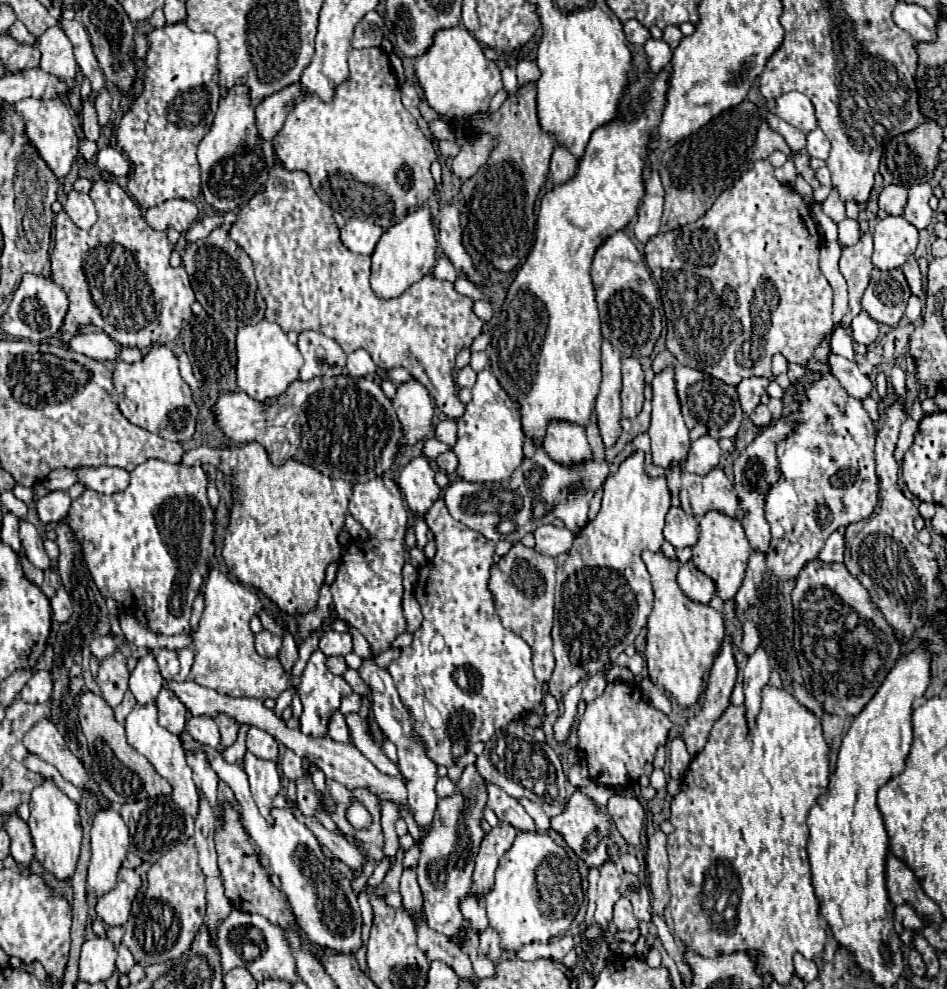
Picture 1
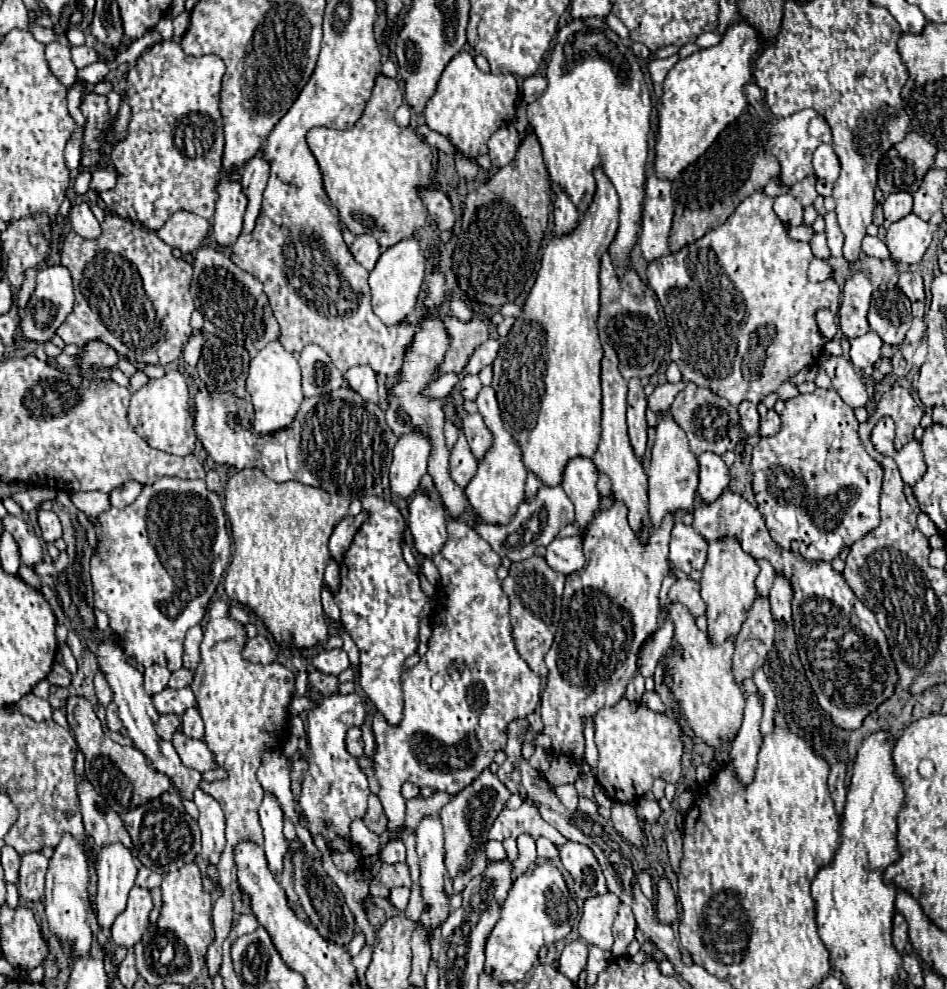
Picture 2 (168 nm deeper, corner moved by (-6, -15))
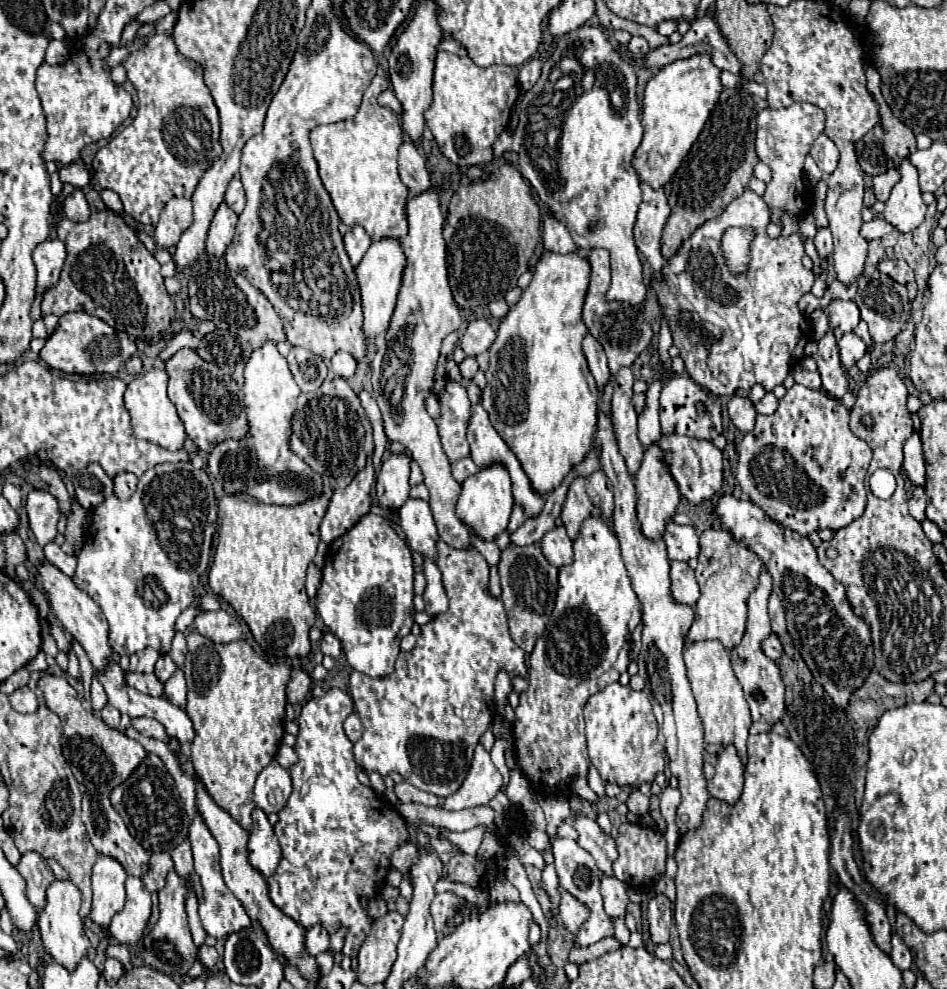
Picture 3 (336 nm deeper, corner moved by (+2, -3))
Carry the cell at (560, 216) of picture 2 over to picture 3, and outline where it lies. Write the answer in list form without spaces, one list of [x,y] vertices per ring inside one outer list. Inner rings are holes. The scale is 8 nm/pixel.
[[[549,214],[543,220],[543,246],[547,252],[555,252],[555,254],[571,254],[579,250],[569,230]]]

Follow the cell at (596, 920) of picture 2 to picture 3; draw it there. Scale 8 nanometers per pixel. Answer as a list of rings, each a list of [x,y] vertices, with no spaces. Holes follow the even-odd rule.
[[[561,892],[561,902],[559,902],[559,914],[557,920],[563,928],[567,928],[569,932],[577,932],[577,928],[581,928],[581,924],[589,918],[589,910],[569,892]]]

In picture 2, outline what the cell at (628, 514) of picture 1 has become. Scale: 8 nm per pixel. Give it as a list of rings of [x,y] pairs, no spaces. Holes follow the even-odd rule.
[[[613,500],[611,508],[601,510],[593,518],[589,532],[583,538],[583,554],[587,560],[585,572],[579,570],[567,576],[567,584],[563,592],[561,622],[559,622],[559,630],[553,642],[553,656],[551,656],[551,650],[545,656],[549,676],[547,676],[547,686],[541,694],[541,718],[545,724],[543,734],[547,734],[553,740],[551,752],[567,754],[573,760],[581,758],[583,748],[585,748],[583,716],[595,714],[603,706],[615,704],[621,698],[625,684],[637,672],[641,646],[645,644],[647,638],[651,638],[657,632],[659,590],[661,590],[661,582],[665,574],[671,568],[667,554],[669,554],[669,540],[671,540],[673,524],[675,524],[673,514],[665,516],[659,528],[653,528],[649,520],[645,520],[643,528],[647,530],[647,538],[645,542],[641,542],[637,534],[633,532],[633,528],[629,528],[625,504],[621,504],[621,500]]]

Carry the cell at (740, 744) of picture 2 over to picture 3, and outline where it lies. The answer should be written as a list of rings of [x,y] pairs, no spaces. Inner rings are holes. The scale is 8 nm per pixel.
[[[727,746],[717,756],[715,776],[708,782],[708,790],[713,798],[727,804],[735,804],[743,790],[743,764],[733,746]]]

